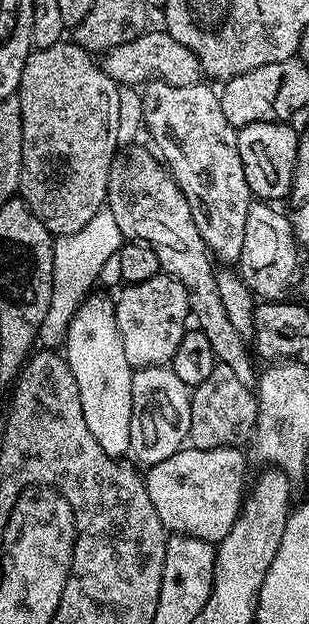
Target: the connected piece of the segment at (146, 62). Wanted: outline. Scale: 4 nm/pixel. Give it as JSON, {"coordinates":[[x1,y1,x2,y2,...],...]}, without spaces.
{"coordinates":[[162,28,154,29,142,33,140,37,129,43,121,43,121,47,113,47,102,54,101,64,105,75,109,75,123,87,126,85,139,87,152,79,164,81,173,87,196,84,201,77,197,55,193,55,189,47,177,43,177,39,173,39,173,35,169,35]]}

